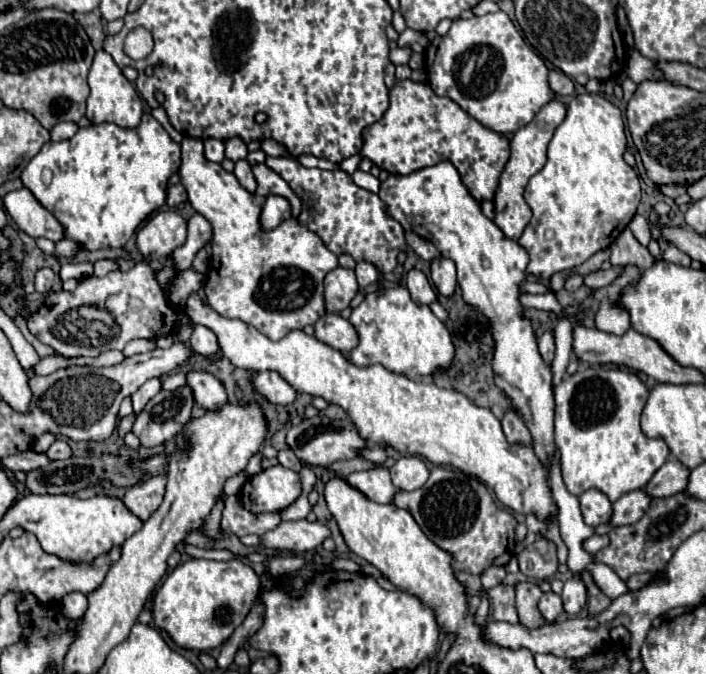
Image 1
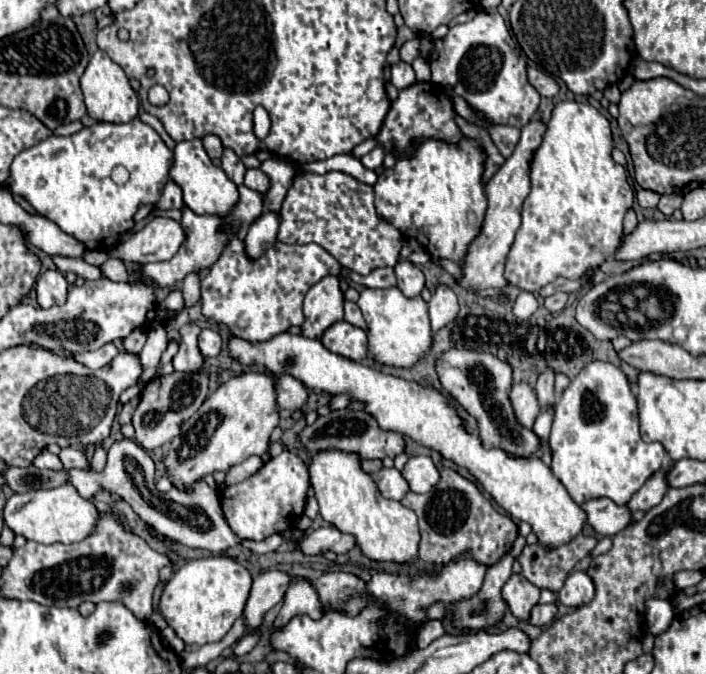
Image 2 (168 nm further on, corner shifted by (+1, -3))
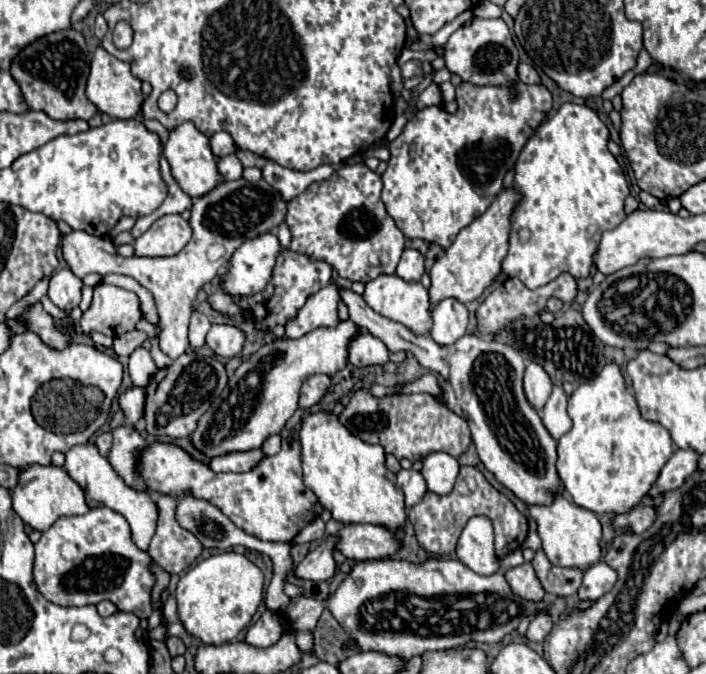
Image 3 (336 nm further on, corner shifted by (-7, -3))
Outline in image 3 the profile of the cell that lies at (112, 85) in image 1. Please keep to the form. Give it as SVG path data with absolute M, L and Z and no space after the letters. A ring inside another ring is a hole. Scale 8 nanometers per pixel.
M102 46L94 52L94 58L92 58L86 96L100 112L104 112L112 118L124 118L124 120L136 118L142 108L142 100L144 100L142 90L140 90L140 80L130 72L130 64L114 58Z

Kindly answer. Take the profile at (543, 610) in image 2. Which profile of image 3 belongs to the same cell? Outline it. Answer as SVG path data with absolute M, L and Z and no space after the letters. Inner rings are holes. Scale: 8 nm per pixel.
M540 612L536 614L536 618L530 622L528 626L528 632L526 632L526 638L528 640L534 640L534 642L544 642L544 638L548 636L548 632L552 630L552 620L546 612Z

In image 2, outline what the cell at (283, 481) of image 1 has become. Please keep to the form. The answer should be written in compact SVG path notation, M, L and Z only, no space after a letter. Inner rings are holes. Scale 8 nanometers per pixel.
M284 448L282 454L270 458L256 474L240 484L224 486L218 484L220 504L224 518L232 532L244 540L264 540L272 534L282 534L296 528L298 520L304 516L306 494L308 494L308 470L306 464L290 450Z

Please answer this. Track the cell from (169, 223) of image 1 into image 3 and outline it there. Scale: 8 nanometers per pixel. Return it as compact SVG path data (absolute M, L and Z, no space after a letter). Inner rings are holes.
M162 216L134 242L134 256L176 256L190 236L190 224L182 216Z

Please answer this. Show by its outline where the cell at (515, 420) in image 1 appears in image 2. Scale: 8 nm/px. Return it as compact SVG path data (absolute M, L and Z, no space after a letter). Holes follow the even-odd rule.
M528 382L514 384L510 390L510 400L512 400L514 412L518 416L518 422L522 422L522 426L526 426L526 428L532 428L536 416L540 414L534 386L530 386Z

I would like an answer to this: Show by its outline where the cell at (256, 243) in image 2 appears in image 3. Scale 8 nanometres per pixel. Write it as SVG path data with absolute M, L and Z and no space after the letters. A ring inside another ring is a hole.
M272 232L246 240L230 260L228 272L222 280L224 292L230 296L262 292L272 276L278 252L280 242Z

